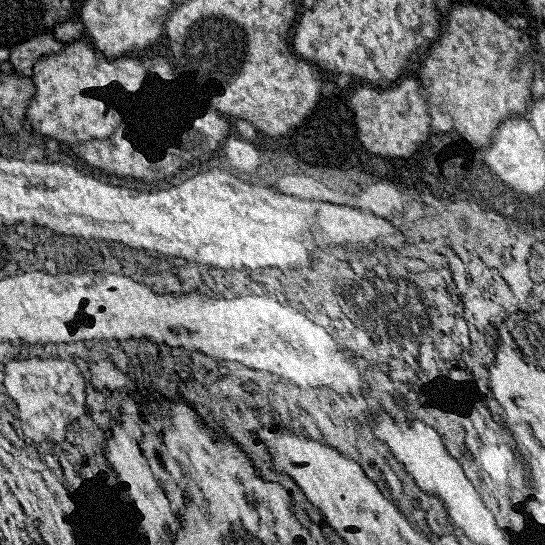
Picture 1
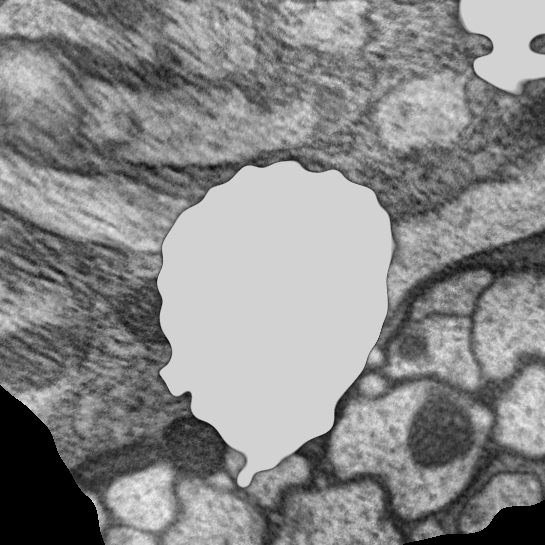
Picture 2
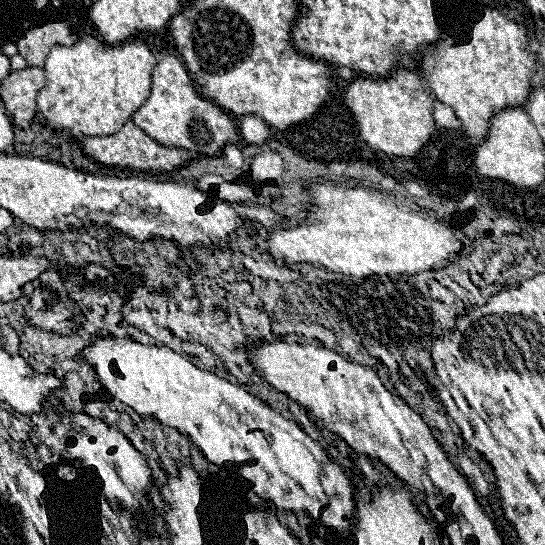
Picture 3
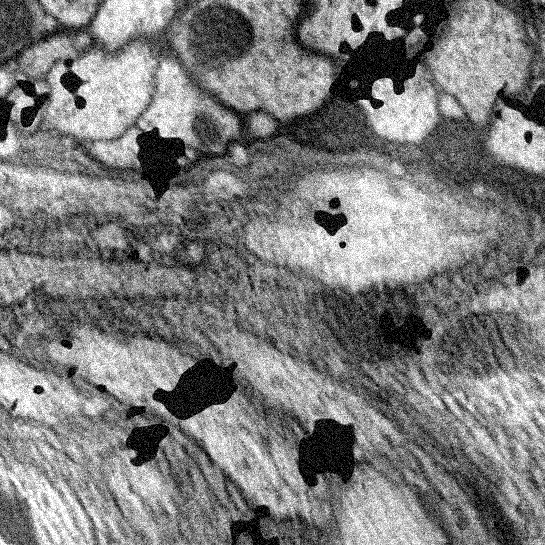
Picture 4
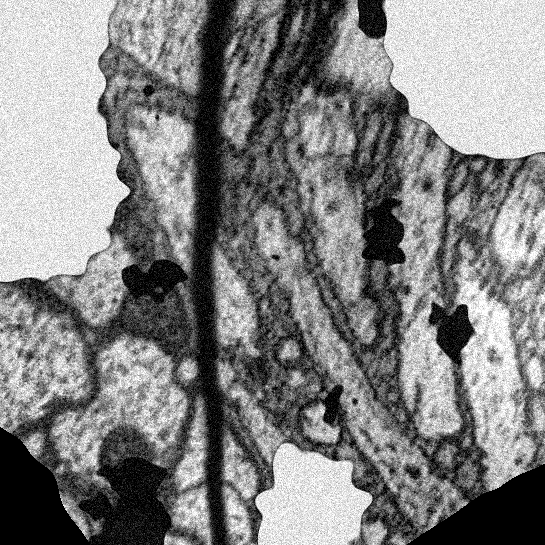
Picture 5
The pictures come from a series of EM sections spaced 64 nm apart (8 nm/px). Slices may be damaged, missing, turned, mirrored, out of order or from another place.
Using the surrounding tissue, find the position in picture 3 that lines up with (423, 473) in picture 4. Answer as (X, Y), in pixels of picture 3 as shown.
(429, 472)

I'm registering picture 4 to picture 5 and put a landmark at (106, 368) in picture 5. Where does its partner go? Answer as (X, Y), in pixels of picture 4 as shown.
(315, 62)

